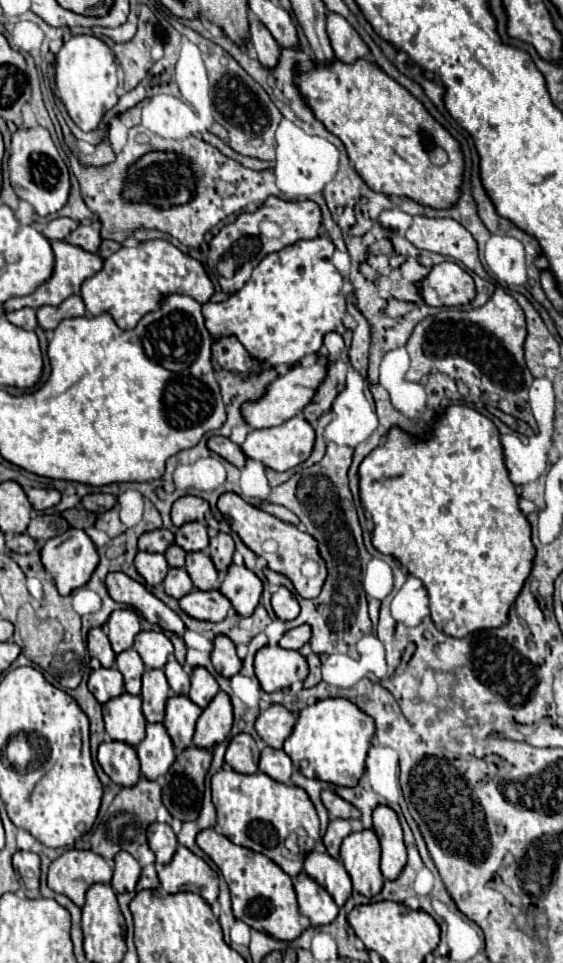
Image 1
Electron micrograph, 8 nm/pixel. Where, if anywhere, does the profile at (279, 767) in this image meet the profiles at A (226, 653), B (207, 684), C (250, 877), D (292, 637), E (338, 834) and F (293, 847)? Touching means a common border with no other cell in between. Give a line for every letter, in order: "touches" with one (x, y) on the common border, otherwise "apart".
A: apart
B: apart
C: apart
D: apart
E: apart
F: touches (273, 778)

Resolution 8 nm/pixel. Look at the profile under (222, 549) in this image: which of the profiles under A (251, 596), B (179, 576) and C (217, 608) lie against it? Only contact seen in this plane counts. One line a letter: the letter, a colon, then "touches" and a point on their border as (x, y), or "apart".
A: touches (228, 569)
B: apart
C: apart

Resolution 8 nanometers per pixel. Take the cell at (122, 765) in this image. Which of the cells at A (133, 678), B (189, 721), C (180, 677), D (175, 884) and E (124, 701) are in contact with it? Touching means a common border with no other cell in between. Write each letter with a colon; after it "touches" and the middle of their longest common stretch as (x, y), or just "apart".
A: apart
B: apart
C: apart
D: apart
E: touches (121, 742)

